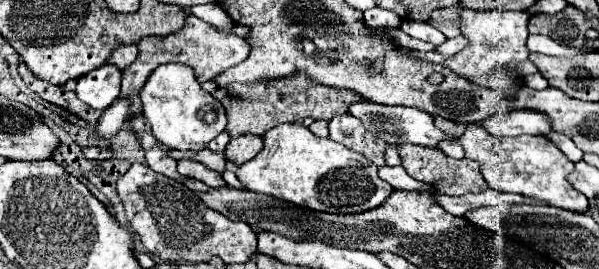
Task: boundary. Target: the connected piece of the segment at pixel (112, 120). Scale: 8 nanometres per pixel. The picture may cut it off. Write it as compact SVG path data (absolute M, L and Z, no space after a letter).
M119 96L99 118L97 122L97 134L105 138L113 138L115 132L123 126L123 118L127 114L127 102L123 102L123 96Z

